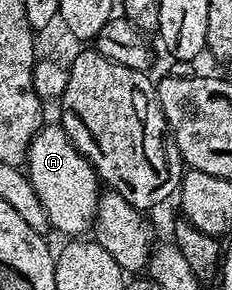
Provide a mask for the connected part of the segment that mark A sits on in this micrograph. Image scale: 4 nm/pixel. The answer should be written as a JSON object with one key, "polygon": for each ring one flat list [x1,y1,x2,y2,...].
{"polygon":[[44,125,30,144,25,163,27,175,46,210,48,225,67,236,81,236,94,225,101,183,95,169,68,140,60,125]]}

